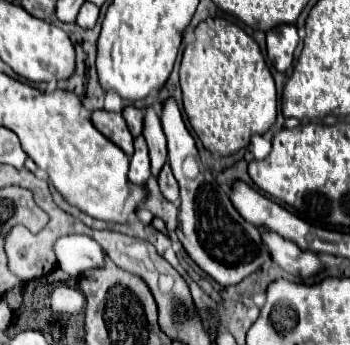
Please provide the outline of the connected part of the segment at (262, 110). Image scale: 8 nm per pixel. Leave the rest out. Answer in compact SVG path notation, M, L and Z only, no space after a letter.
M209 17L197 25L195 41L183 51L179 77L187 119L213 155L233 155L249 145L251 135L263 135L275 123L275 81L261 49L241 27L223 17Z

